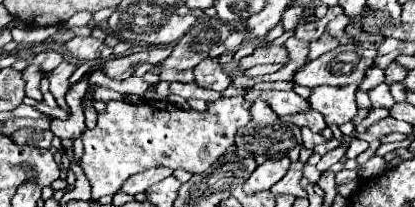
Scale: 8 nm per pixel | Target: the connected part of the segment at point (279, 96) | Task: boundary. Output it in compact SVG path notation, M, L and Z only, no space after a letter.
M251 91L251 93L245 93L247 101L255 101L257 97L267 101L279 115L295 115L295 113L309 109L309 101L299 97L293 91Z

